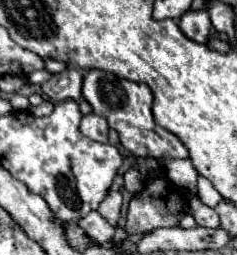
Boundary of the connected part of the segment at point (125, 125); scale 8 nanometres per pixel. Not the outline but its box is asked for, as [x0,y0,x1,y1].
[83,69,189,159]

